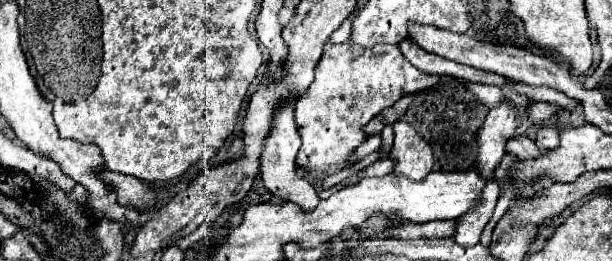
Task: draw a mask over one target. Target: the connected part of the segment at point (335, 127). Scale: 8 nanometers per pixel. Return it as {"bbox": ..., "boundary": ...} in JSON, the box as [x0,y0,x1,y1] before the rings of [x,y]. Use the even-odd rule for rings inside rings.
{"bbox":[295,42,441,180],"boundary":[[[327,42],[323,48],[323,56],[319,60],[319,64],[315,66],[315,80],[311,82],[311,86],[303,92],[303,96],[299,96],[295,100],[295,124],[301,136],[301,148],[297,154],[297,166],[305,168],[313,180],[321,180],[329,174],[335,174],[343,168],[351,168],[355,164],[355,160],[351,160],[351,154],[369,138],[363,128],[367,126],[369,120],[373,120],[377,114],[381,114],[385,108],[393,106],[399,98],[431,88],[435,84],[439,84],[441,76],[435,74],[427,74],[421,72],[419,68],[415,68],[399,50],[399,46],[391,46],[391,44],[377,44],[371,48],[357,48],[351,42],[343,42],[343,44],[331,44]]]}

